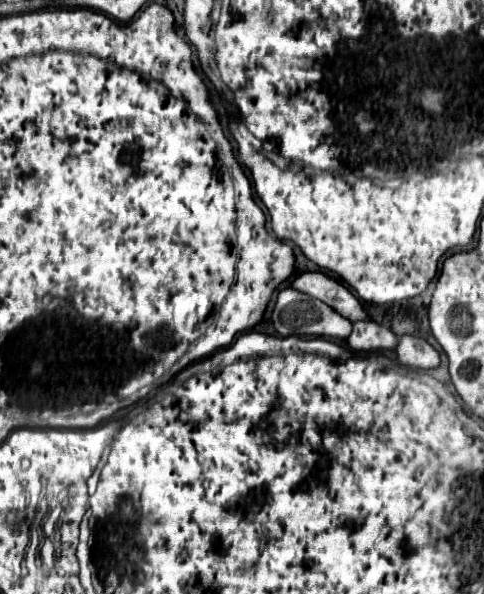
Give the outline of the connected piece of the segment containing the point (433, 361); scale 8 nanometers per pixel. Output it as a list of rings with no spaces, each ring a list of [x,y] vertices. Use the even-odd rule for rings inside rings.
[[[412,335],[400,337],[396,355],[400,363],[414,367],[414,369],[436,369],[440,365],[438,351],[426,339],[412,337]]]

